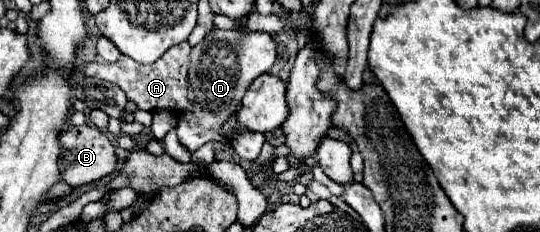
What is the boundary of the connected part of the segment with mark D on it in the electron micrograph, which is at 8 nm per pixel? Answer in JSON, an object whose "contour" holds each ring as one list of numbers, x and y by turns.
{"contour":[[212,29,206,33,204,41,192,47,190,55,190,91,188,99,192,101,192,109,178,117,176,133,180,143,188,151,196,151,210,141,222,141,218,135,220,125,238,111,240,101,248,89,248,85,262,73,270,71,276,59,276,43,264,31,220,31]]}

